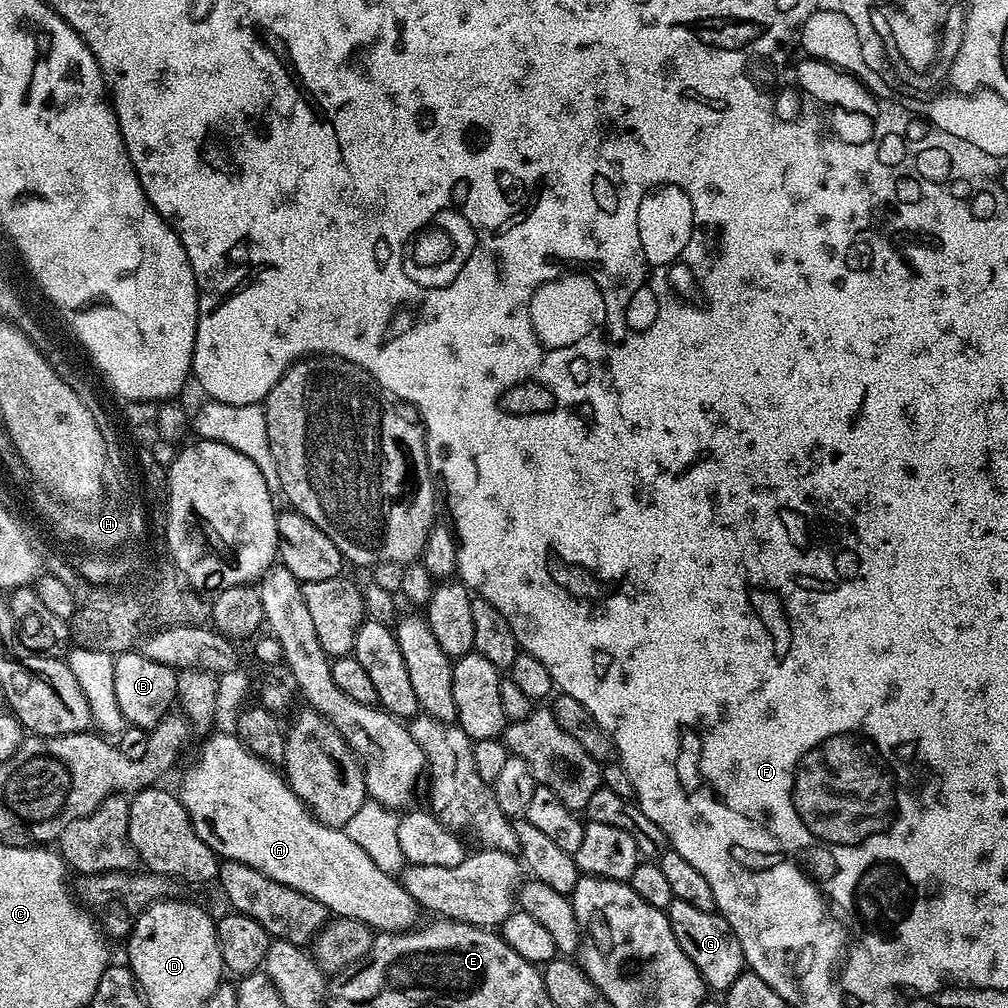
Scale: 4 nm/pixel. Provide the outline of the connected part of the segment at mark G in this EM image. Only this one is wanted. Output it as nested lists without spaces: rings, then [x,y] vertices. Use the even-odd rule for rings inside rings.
[[[673,900],[666,910],[670,930],[674,930],[674,938],[678,946],[682,946],[682,954],[694,962],[698,974],[704,979],[709,989],[717,988],[720,994],[728,991],[729,986],[746,970],[744,951],[734,934],[734,930],[719,912],[707,912],[690,906],[690,902]]]

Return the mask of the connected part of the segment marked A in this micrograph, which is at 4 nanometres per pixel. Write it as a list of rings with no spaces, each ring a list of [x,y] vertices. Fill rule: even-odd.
[[[209,735],[196,761],[184,772],[180,780],[178,795],[188,811],[190,822],[206,842],[216,851],[217,857],[224,860],[237,860],[253,867],[274,882],[284,883],[288,887],[316,899],[329,913],[346,919],[356,919],[369,926],[377,933],[407,932],[417,923],[418,905],[410,898],[403,883],[395,875],[378,870],[370,862],[370,854],[358,846],[347,831],[331,828],[315,819],[311,809],[297,798],[287,779],[273,765],[257,758],[239,736]]]

